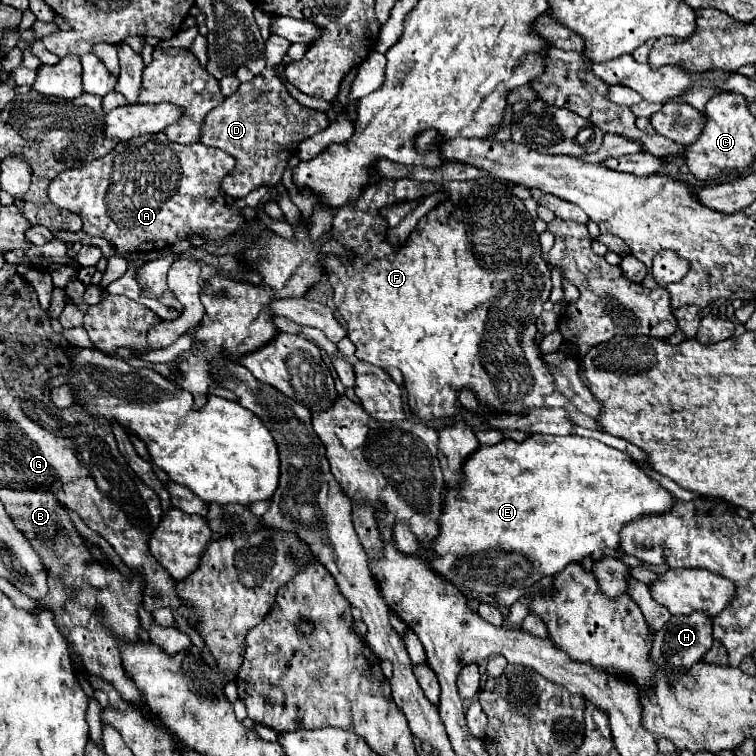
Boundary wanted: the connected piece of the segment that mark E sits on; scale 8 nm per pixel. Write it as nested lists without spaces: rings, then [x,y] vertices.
[[[532,434],[524,442],[514,440],[502,440],[492,446],[480,446],[472,456],[466,458],[464,466],[464,486],[458,492],[446,490],[446,502],[444,512],[440,516],[440,536],[432,544],[432,552],[422,552],[424,558],[430,560],[432,568],[458,588],[462,588],[466,594],[498,594],[508,588],[528,588],[534,582],[538,582],[544,576],[554,576],[556,572],[564,570],[570,562],[582,562],[586,556],[590,556],[594,550],[606,550],[620,546],[620,530],[630,524],[632,520],[640,516],[652,516],[652,514],[666,514],[674,504],[676,498],[664,490],[656,480],[652,480],[626,452],[620,452],[616,448],[610,448],[598,440],[582,438],[582,436],[546,436],[546,434]]]

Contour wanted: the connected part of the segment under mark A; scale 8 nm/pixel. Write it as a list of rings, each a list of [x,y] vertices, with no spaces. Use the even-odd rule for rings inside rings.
[[[160,132],[154,144],[150,144],[150,136],[132,138],[128,142],[116,144],[106,156],[90,164],[62,172],[60,176],[56,176],[56,180],[50,182],[48,196],[56,206],[78,212],[84,222],[82,230],[90,236],[100,236],[110,242],[116,254],[142,252],[142,248],[138,246],[146,244],[150,244],[152,250],[162,250],[164,246],[172,246],[176,242],[186,240],[190,232],[202,232],[202,236],[206,236],[208,240],[222,240],[246,222],[240,210],[230,210],[226,206],[226,200],[220,192],[220,182],[234,168],[234,164],[236,160],[218,148],[210,148],[202,142],[190,146],[174,142],[172,146],[166,134]]]

